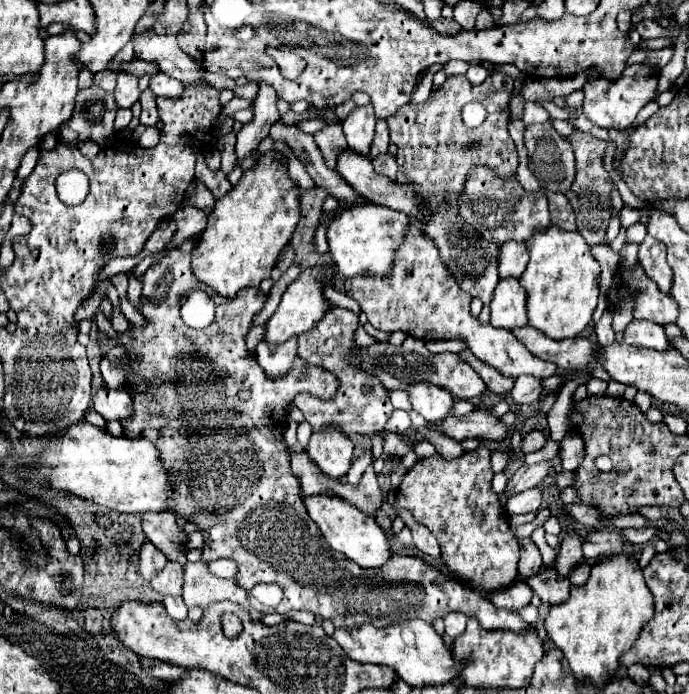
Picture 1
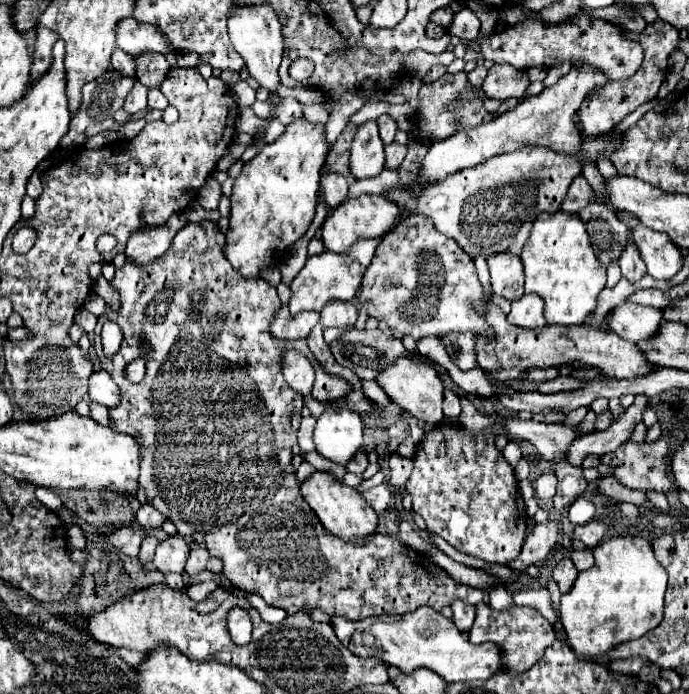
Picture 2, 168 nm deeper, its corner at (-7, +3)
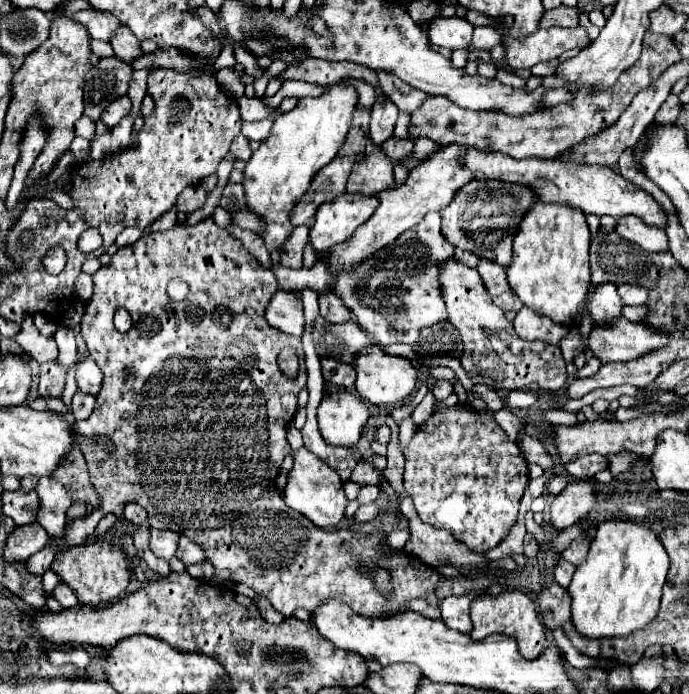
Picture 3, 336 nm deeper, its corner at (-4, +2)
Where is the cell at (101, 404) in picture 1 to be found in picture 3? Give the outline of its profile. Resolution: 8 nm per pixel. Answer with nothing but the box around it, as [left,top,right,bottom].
[76,357,104,397]

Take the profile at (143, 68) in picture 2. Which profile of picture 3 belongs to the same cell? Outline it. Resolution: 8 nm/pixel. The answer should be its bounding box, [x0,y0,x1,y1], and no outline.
[112,27,144,65]

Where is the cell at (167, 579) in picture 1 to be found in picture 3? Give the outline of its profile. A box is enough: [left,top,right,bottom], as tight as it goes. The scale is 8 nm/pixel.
[150,527,180,561]

